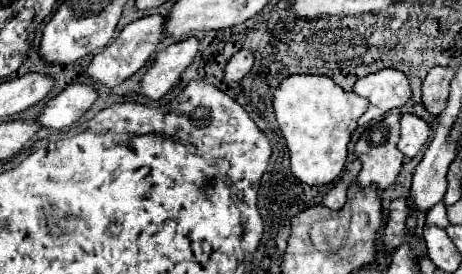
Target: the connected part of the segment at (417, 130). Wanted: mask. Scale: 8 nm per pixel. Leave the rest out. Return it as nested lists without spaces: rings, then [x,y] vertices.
[[[402,115],[400,117],[400,141],[398,149],[404,153],[404,157],[412,159],[422,145],[428,141],[430,135],[430,125],[422,121],[416,115]]]

